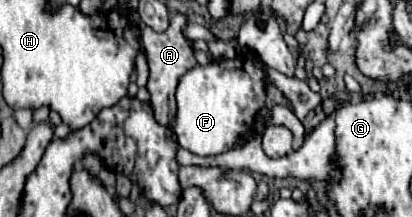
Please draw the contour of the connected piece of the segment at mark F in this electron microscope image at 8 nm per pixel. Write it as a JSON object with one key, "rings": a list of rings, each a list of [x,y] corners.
{"rings":[[[238,56],[234,60],[210,62],[208,66],[196,66],[190,72],[186,72],[176,90],[178,114],[174,122],[174,132],[176,132],[178,144],[198,156],[218,156],[230,150],[232,146],[236,146],[240,140],[244,140],[250,134],[256,114],[264,106],[268,84],[270,82],[266,74],[262,72],[262,62],[256,60],[254,56]]]}

